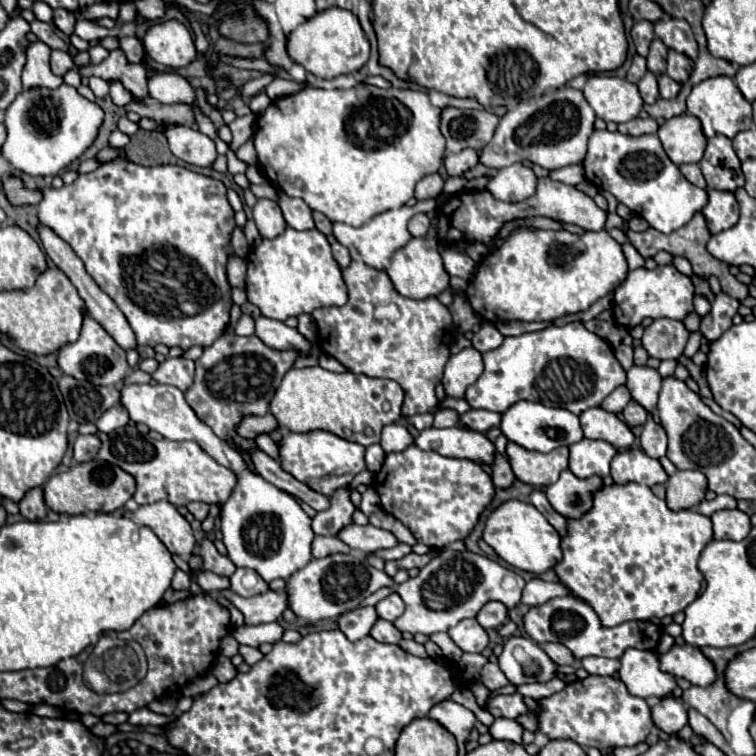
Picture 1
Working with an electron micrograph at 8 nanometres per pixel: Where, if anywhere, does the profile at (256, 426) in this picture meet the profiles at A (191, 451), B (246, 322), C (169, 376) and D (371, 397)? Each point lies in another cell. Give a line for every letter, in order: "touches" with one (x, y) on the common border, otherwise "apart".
A: apart
B: apart
C: apart
D: touches (274, 417)

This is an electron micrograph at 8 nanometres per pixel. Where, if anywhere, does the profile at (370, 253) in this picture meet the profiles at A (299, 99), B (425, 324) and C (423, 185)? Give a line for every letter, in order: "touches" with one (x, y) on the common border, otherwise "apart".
A: touches (367, 221)
B: touches (368, 265)
C: touches (428, 198)

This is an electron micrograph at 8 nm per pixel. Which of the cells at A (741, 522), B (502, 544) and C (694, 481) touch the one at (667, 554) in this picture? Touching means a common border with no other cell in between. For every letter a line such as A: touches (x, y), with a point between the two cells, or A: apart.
A: touches (712, 528)
B: touches (561, 552)
C: touches (677, 509)

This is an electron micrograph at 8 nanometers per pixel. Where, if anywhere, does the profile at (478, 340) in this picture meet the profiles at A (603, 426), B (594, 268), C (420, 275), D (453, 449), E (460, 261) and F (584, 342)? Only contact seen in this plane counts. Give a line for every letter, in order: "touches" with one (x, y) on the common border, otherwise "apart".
A: apart
B: touches (488, 321)
C: apart
D: apart
E: apart
F: touches (495, 347)

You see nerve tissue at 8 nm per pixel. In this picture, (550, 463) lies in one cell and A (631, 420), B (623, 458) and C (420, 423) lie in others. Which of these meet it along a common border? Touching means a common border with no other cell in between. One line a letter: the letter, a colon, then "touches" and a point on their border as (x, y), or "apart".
A: apart
B: apart
C: apart

